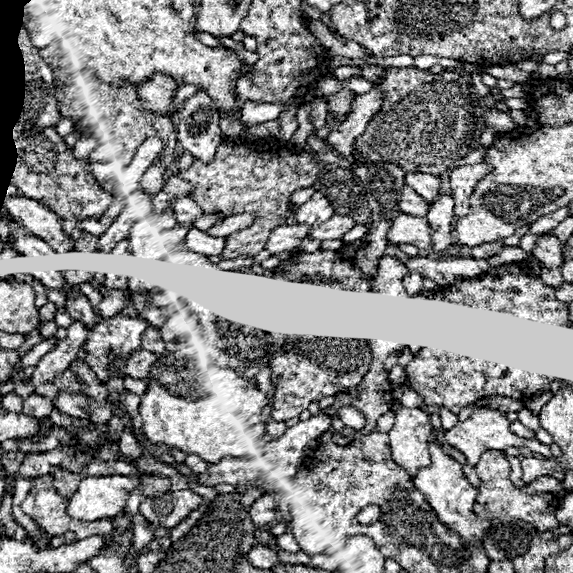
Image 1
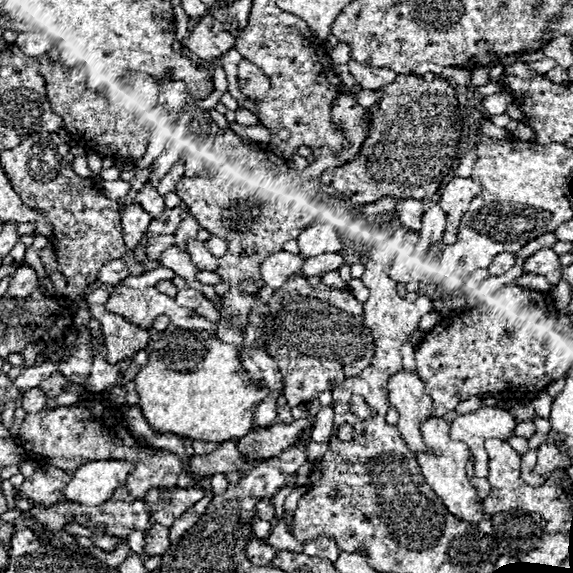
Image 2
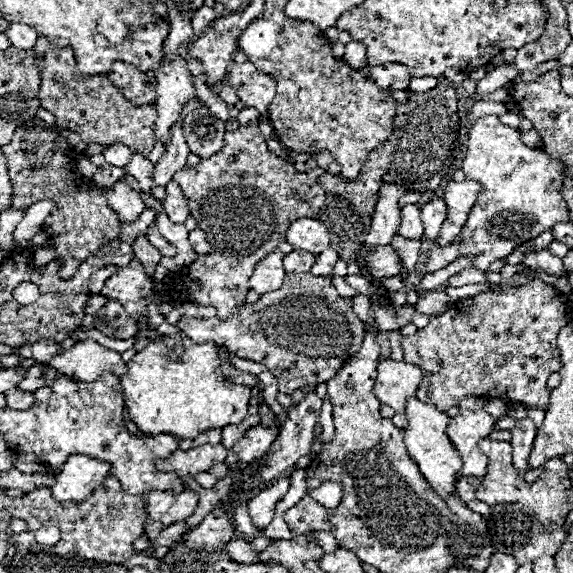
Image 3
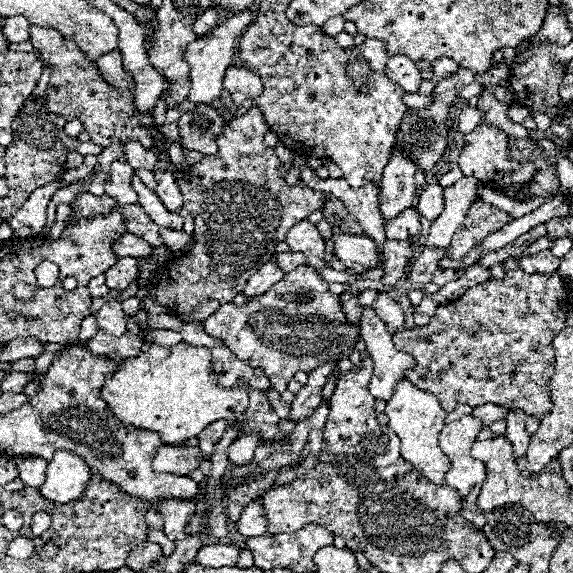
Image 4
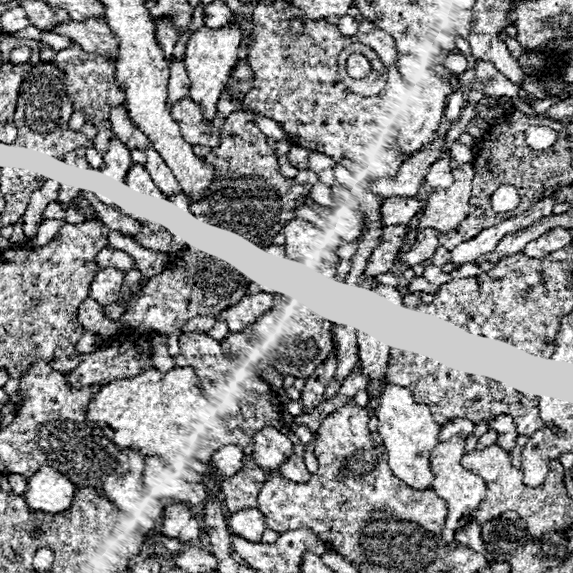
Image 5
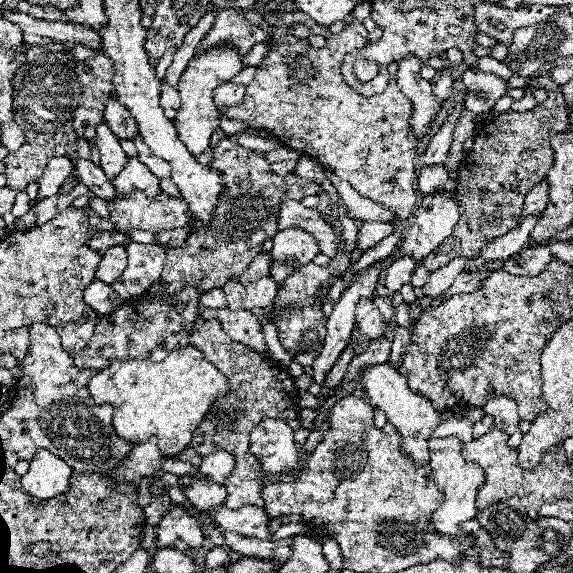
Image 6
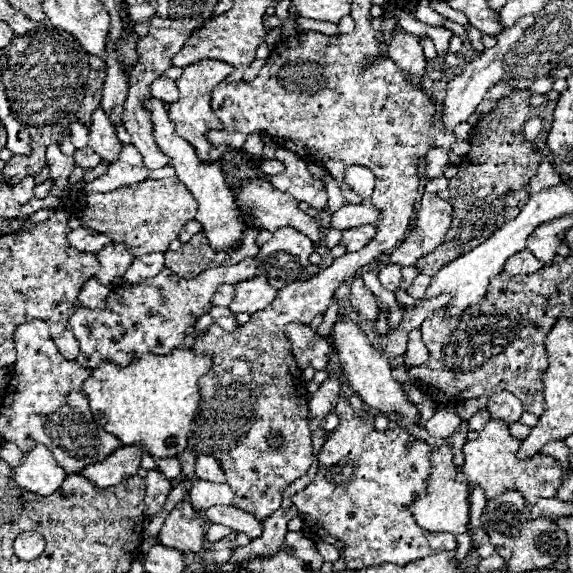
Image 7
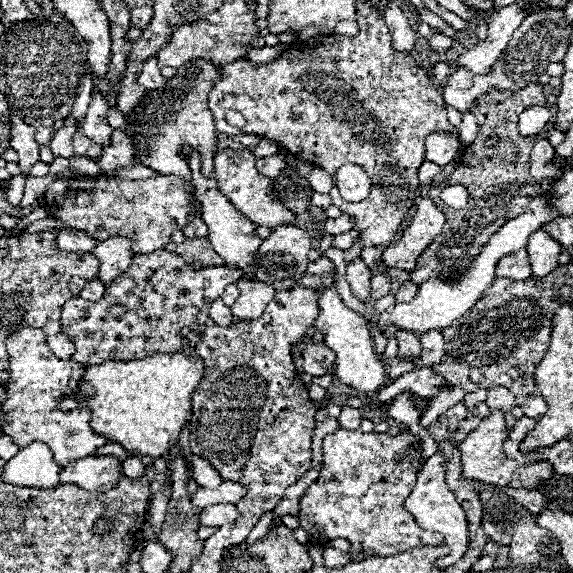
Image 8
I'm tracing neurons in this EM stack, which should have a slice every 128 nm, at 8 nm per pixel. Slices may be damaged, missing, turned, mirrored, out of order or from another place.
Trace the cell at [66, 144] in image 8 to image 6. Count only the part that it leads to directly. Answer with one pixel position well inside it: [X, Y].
[59, 169]

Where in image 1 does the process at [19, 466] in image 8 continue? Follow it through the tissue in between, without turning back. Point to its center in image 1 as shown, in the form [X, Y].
[100, 497]

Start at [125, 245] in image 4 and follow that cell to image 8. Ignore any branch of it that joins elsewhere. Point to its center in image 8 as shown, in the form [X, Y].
[70, 240]

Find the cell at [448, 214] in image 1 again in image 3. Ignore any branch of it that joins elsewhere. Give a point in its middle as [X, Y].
[433, 213]

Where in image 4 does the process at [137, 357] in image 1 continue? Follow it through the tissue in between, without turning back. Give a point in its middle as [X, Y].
[111, 318]

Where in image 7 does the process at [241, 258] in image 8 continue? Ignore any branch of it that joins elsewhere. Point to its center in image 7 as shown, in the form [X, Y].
[221, 222]

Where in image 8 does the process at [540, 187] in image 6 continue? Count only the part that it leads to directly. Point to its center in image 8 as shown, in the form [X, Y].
[542, 170]

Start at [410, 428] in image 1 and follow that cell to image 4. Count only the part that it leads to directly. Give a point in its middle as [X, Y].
[389, 365]

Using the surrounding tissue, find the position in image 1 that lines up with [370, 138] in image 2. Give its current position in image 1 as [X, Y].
[375, 117]

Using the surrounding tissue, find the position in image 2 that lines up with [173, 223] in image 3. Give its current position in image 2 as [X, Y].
[179, 227]

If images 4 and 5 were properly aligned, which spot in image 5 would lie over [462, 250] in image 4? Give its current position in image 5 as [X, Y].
[470, 230]

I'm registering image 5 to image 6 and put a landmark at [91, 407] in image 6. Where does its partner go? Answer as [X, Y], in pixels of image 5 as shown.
[83, 426]

